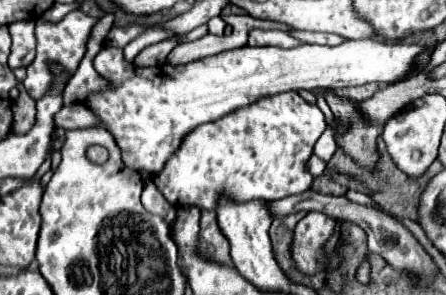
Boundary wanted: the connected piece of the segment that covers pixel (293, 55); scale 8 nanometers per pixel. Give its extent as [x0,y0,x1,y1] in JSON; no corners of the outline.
[86,39,424,173]

